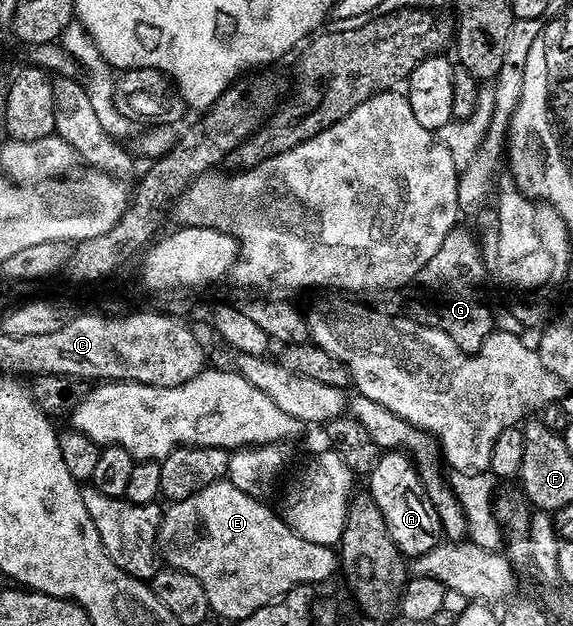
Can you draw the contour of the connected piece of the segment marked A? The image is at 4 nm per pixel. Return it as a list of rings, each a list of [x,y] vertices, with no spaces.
[[[384,452],[377,457],[376,465],[372,467],[372,473],[367,475],[366,489],[372,494],[374,502],[382,512],[382,520],[385,521],[386,532],[390,540],[397,546],[399,553],[409,559],[414,559],[420,554],[428,553],[438,543],[442,534],[440,517],[436,514],[436,506],[430,500],[428,489],[420,478],[417,463],[409,455],[403,452]]]

